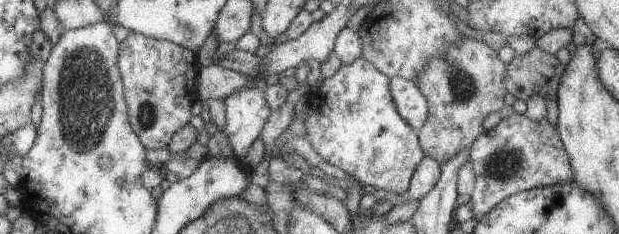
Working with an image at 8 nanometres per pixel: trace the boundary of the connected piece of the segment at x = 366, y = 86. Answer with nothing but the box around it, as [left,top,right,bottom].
[293,56,425,196]

